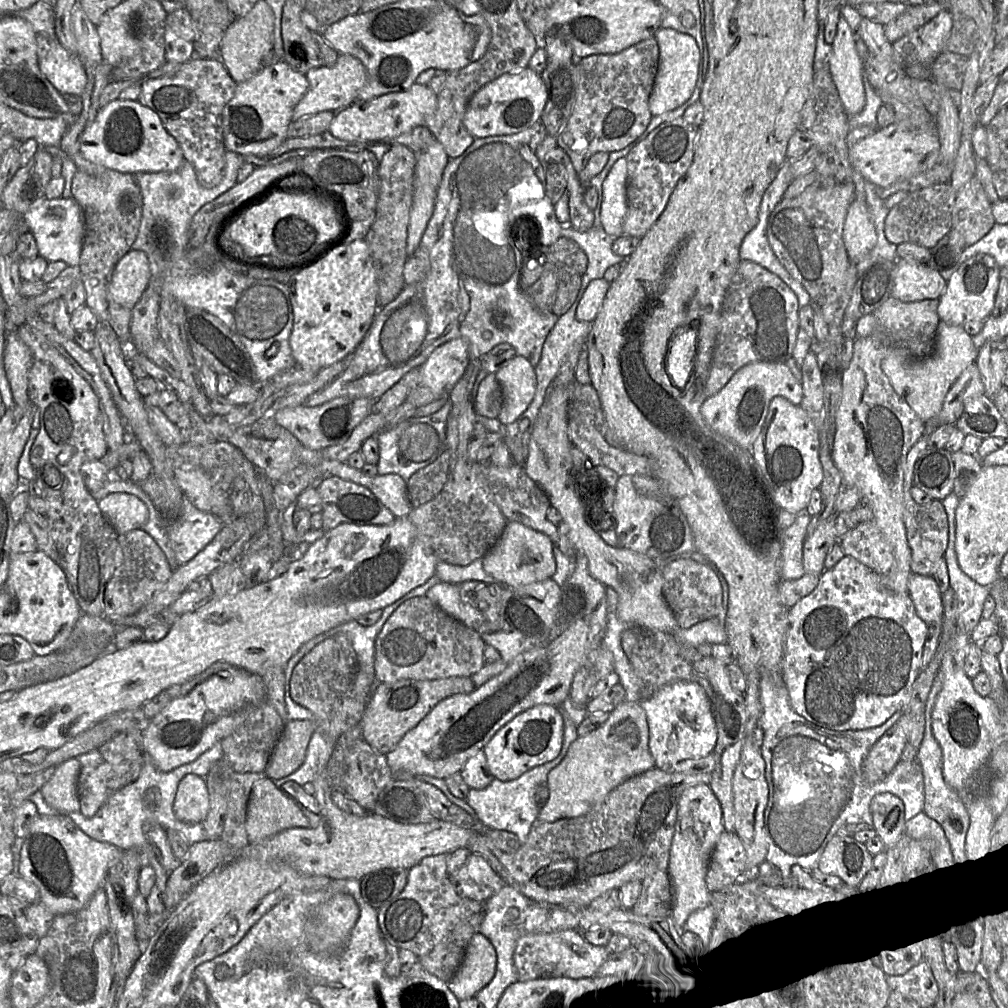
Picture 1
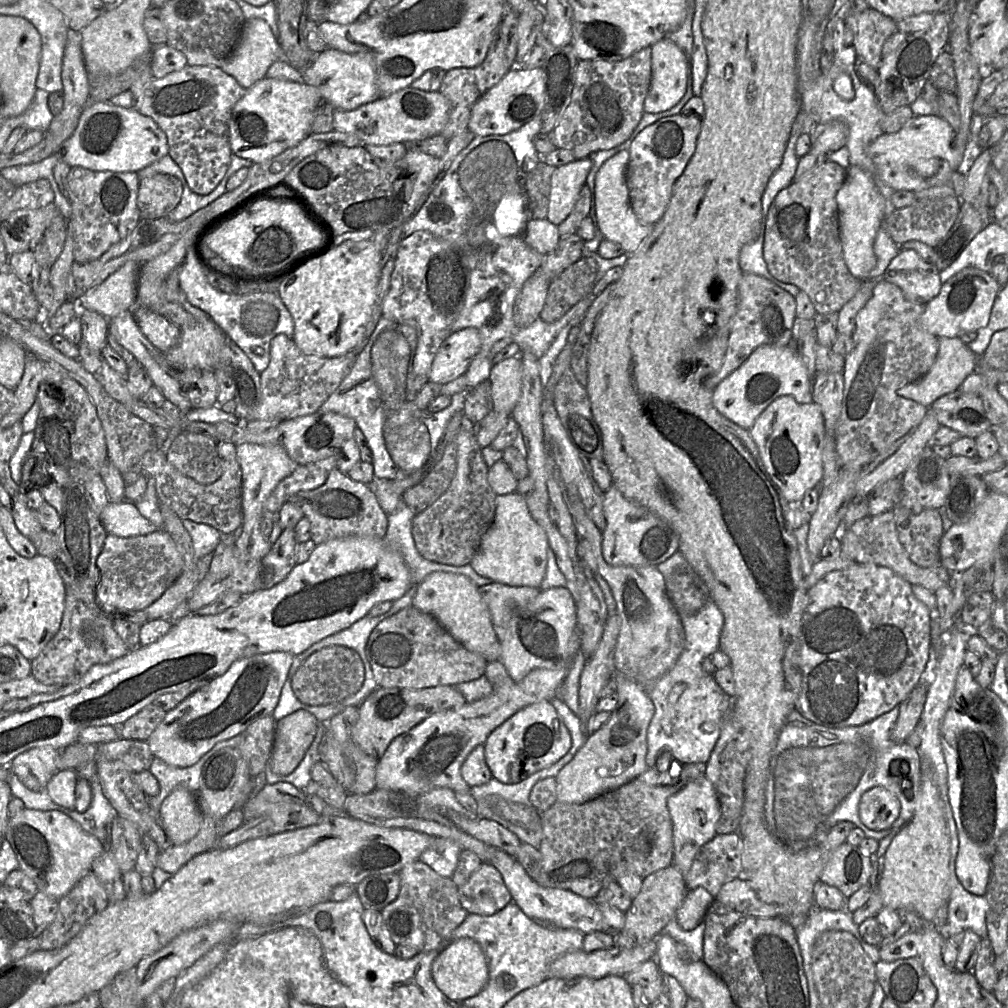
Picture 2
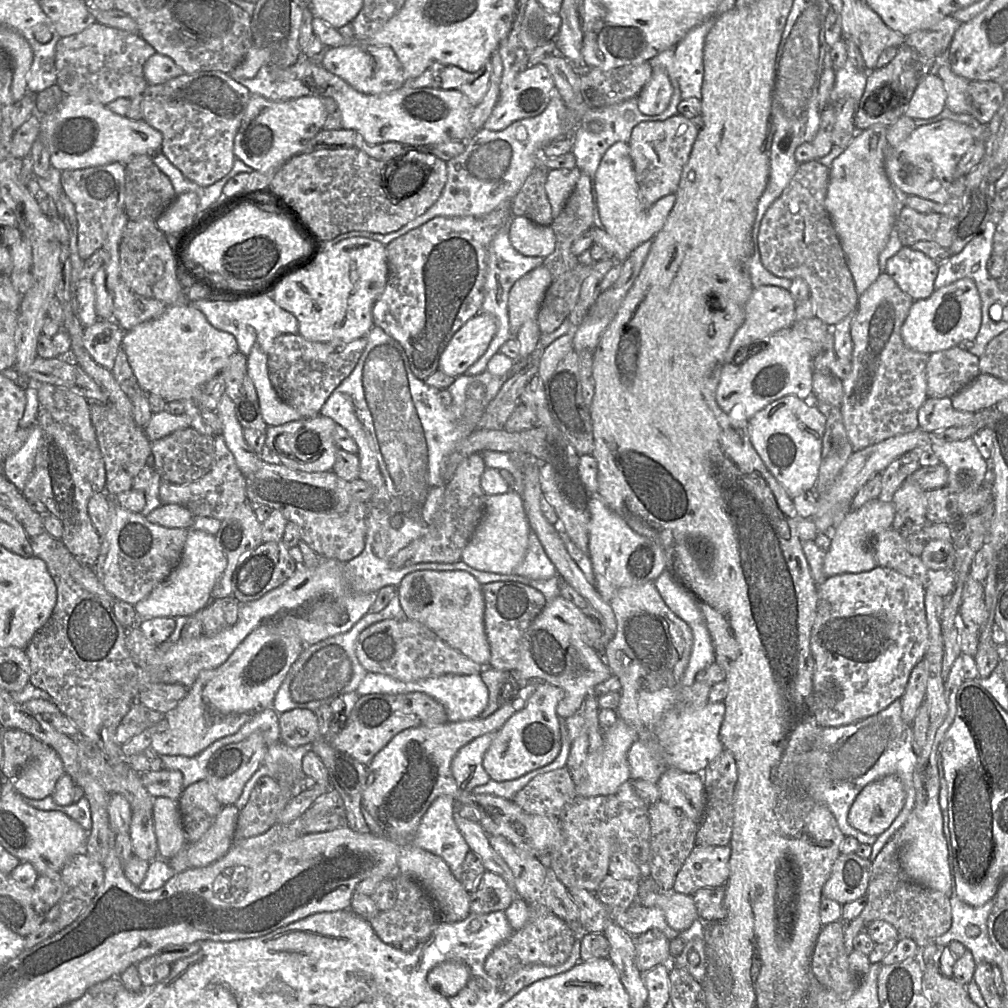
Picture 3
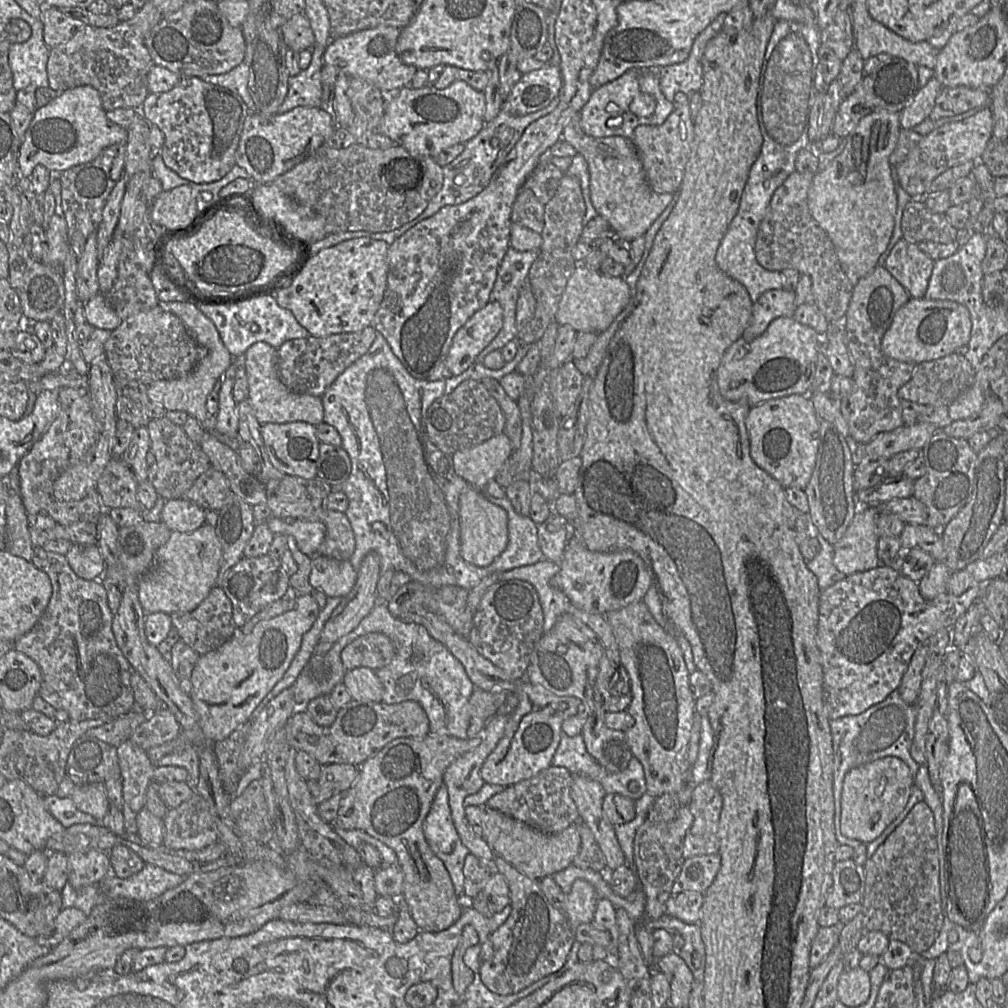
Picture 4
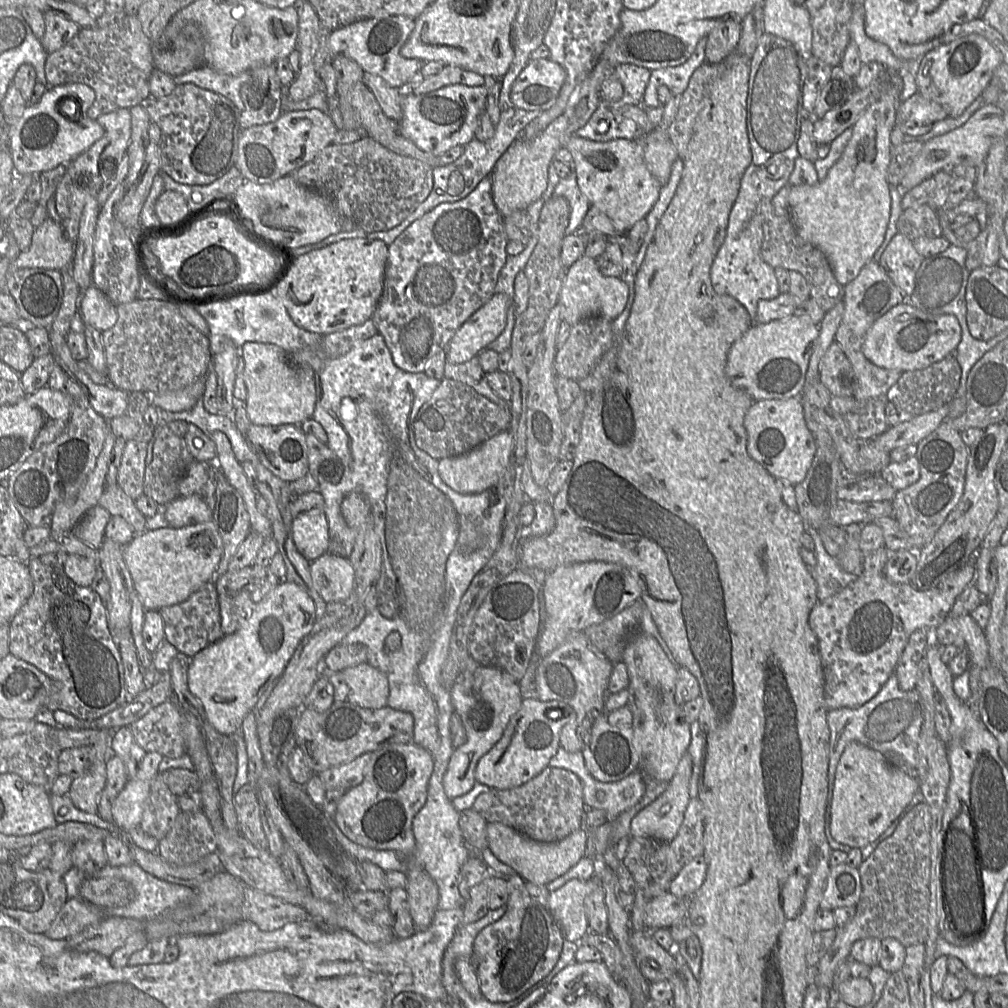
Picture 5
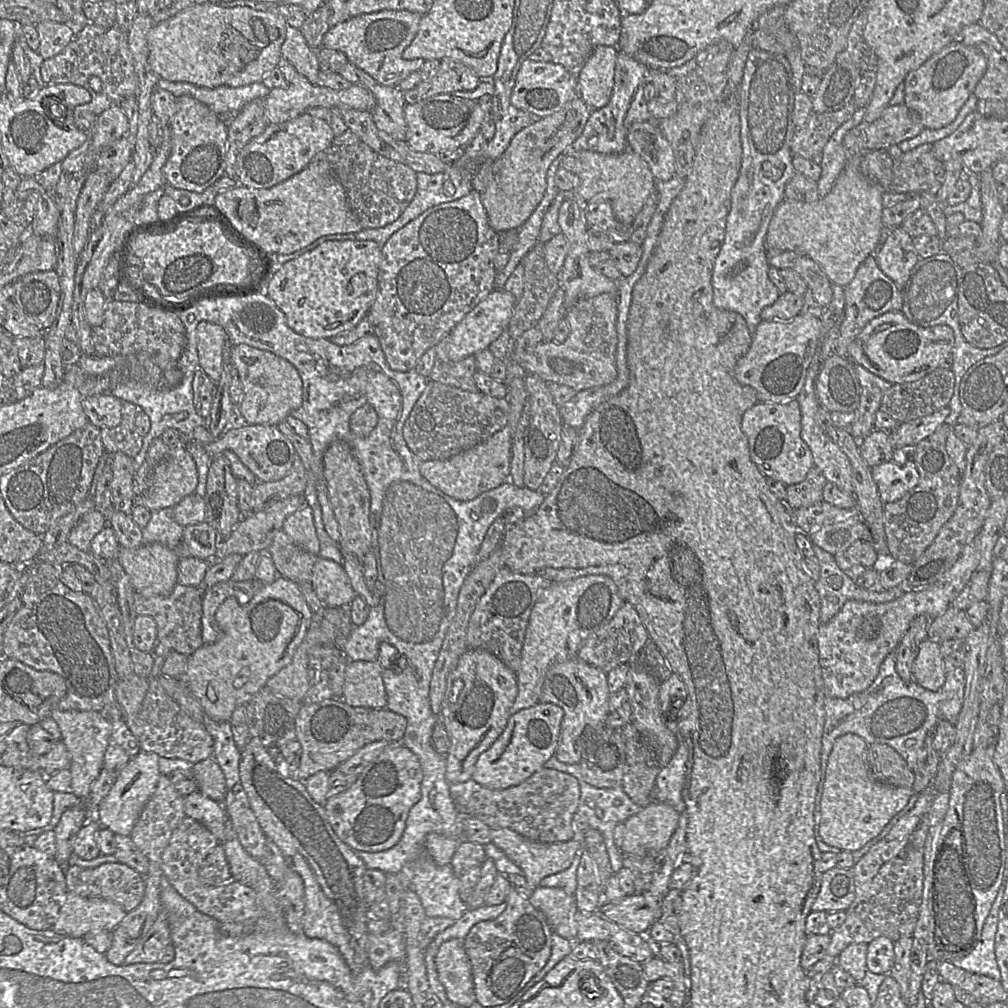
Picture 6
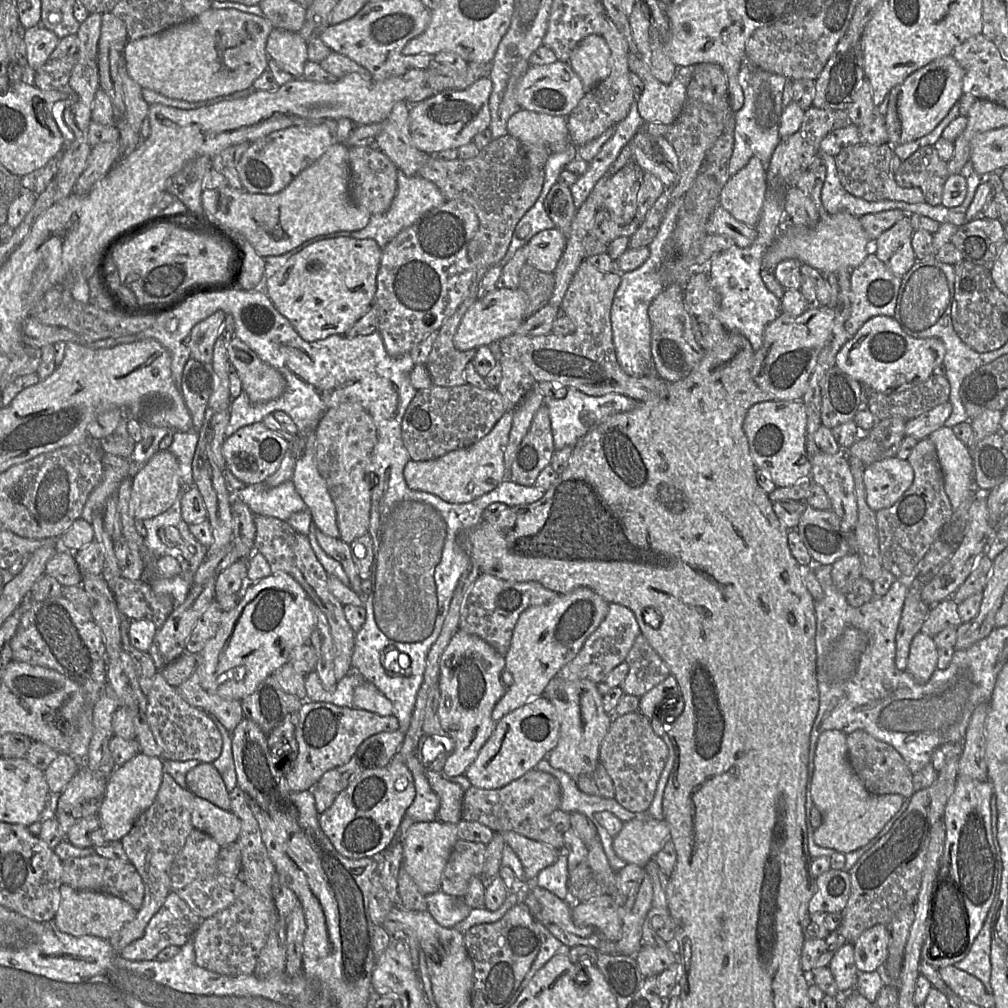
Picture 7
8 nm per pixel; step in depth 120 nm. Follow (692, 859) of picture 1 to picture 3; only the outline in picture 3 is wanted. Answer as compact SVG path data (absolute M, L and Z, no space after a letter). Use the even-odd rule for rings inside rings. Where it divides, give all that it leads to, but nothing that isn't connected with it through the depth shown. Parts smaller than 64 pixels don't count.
M667 767L656 785L662 801L699 823L706 805L702 774Z

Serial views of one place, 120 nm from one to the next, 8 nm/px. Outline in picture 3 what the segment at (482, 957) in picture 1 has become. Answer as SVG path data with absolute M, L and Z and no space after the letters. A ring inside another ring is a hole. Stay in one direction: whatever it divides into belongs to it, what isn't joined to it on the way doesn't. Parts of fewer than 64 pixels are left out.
M445 961L427 975L427 983L435 991L449 998L462 990L471 978L469 967L458 961Z

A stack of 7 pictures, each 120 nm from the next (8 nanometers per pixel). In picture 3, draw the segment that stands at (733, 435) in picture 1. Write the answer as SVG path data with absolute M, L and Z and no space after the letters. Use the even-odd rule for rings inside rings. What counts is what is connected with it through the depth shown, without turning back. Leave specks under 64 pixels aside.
M793 327L783 329L769 336L760 344L751 345L747 356L740 363L725 363L716 390L716 400L720 408L735 420L749 419L773 401L794 395L802 400L811 400L813 377L813 343L800 336Z

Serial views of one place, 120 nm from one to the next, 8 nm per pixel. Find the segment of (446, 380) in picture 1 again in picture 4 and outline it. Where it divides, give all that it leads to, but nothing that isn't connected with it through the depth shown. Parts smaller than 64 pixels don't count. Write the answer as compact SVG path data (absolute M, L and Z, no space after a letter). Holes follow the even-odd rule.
M489 301L455 333L446 357L453 376L471 367L477 356L497 336L503 325L503 309L496 301Z

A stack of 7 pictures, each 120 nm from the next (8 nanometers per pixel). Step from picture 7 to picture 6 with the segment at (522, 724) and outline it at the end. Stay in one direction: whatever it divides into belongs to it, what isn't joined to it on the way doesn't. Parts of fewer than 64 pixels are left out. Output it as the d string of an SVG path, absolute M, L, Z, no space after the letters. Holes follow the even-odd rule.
M542 702L511 714L500 736L479 755L471 779L489 789L507 789L521 784L554 755L563 714L557 705Z

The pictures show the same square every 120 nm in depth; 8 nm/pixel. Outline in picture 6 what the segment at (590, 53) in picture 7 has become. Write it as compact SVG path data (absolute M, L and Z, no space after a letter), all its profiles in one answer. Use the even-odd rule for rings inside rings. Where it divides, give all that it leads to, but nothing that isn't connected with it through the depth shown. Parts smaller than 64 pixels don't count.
M597 46L578 76L578 95L591 108L606 106L612 96L619 50L616 46Z

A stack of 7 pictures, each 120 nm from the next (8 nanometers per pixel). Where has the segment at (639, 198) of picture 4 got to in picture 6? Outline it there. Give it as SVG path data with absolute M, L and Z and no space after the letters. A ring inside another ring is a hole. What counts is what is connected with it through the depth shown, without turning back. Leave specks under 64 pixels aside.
M629 149L610 154L589 150L582 150L574 154L581 163L578 185L575 189L577 197L583 202L588 202L591 199L606 199L610 202L613 214L619 222L632 224L656 188L656 180L647 163Z

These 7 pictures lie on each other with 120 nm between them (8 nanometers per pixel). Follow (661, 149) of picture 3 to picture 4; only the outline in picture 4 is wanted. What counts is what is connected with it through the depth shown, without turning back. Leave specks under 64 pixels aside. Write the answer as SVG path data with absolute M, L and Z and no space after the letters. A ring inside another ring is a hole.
M688 104L675 107L661 125L640 125L635 128L632 142L638 152L646 179L655 192L674 194L679 190L693 137L694 121Z

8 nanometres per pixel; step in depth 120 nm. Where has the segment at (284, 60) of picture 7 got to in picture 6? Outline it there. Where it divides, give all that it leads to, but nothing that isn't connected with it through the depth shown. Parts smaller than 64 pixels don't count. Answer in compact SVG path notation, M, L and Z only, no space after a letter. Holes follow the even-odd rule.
M287 27L281 54L281 58L287 59L299 74L316 84L320 71L317 53L309 47L300 28Z

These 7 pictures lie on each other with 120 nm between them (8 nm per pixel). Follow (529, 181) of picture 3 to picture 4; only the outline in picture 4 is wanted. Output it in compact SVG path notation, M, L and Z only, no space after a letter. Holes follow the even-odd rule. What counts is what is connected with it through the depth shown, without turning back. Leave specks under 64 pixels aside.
M522 187L513 203L511 223L541 233L544 227L544 204L528 187Z

